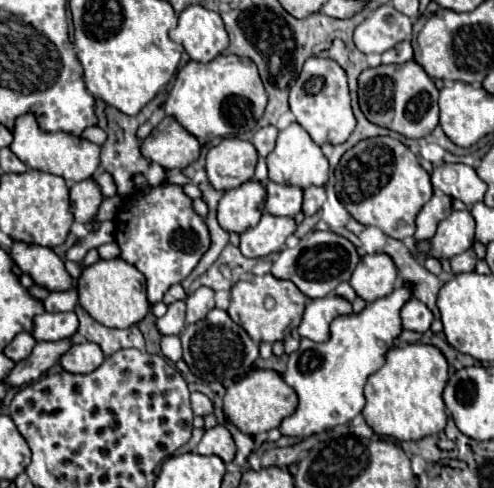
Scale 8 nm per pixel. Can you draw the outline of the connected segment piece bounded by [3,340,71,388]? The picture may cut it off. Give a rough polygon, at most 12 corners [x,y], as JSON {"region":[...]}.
{"region":[[71,340],[39,342],[3,384],[39,380],[65,354]]}

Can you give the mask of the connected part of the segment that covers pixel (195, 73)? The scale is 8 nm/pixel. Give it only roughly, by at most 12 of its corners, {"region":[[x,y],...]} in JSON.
{"region":[[241,56],[187,62],[163,106],[201,144],[257,126],[267,94]]}

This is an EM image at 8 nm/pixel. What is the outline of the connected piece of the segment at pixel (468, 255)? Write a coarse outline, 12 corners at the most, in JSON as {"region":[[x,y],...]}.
{"region":[[473,248],[451,258],[453,274],[473,272],[477,256]]}

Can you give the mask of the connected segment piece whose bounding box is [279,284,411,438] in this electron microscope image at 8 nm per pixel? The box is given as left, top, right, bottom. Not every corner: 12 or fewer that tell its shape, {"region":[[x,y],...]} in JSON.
{"region":[[411,288],[301,338],[285,382],[299,398],[279,426],[307,438],[365,406],[365,380],[401,332]]}

